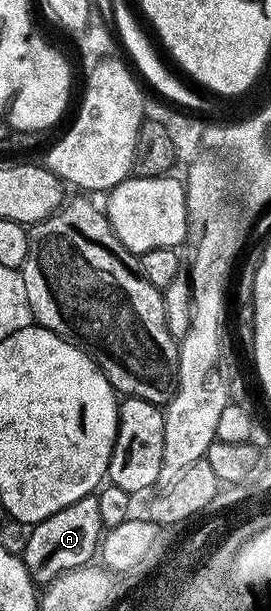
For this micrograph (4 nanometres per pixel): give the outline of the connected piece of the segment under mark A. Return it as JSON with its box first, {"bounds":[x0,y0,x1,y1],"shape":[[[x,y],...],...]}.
{"bounds":[21,496,104,570],"shape":[[[98,496],[82,497],[77,499],[77,503],[69,503],[69,507],[49,515],[49,519],[30,526],[28,533],[31,534],[28,535],[23,549],[21,548],[21,556],[28,567],[63,565],[59,567],[64,570],[80,569],[94,558],[91,557],[94,553],[96,556],[104,532]]]}

